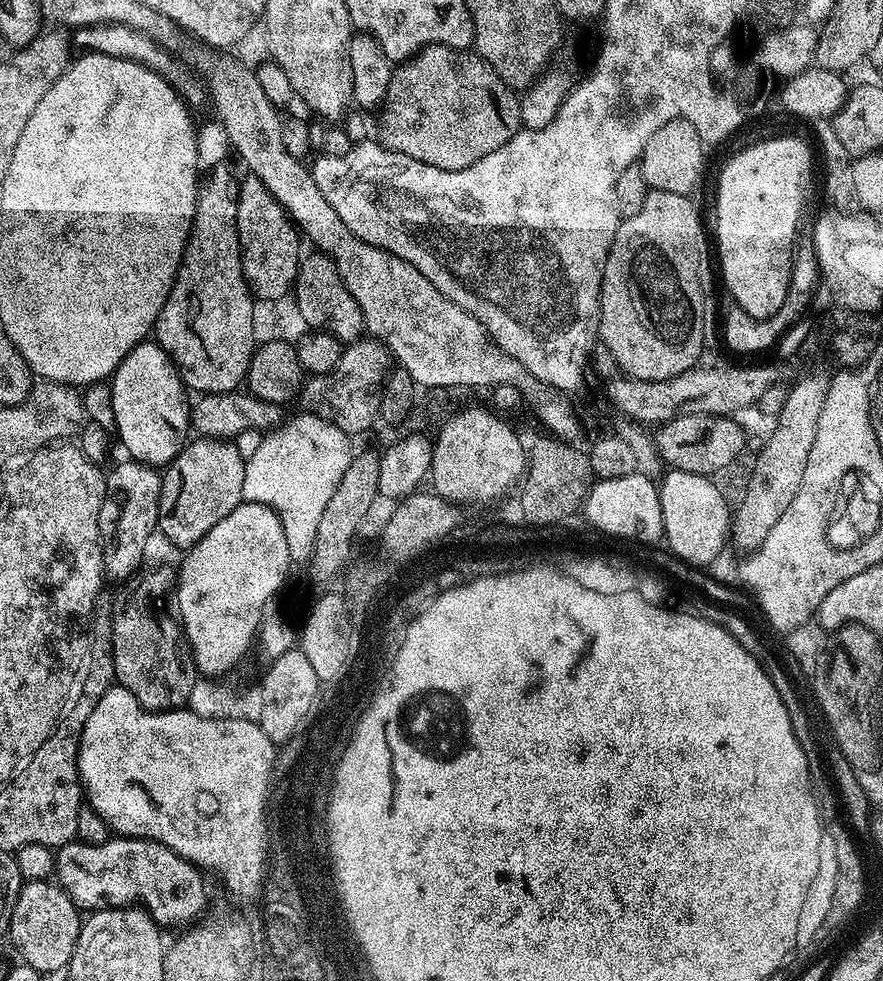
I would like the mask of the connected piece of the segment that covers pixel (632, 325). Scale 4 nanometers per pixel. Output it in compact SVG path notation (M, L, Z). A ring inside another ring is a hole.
M649 190L646 194L646 202L642 202L642 210L638 214L623 217L614 234L614 242L608 251L606 266L602 274L602 286L600 287L600 330L599 343L614 354L614 362L617 369L625 377L634 380L669 380L686 370L697 367L699 355L706 345L704 339L704 284L700 281L700 267L710 252L710 240L704 237L704 224L700 221L700 212L696 209L695 199L692 196L682 194L670 194L670 190Z

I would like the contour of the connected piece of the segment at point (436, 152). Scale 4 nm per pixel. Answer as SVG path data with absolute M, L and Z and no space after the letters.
M427 44L393 71L379 112L379 143L392 152L406 154L418 162L426 162L426 166L438 166L438 170L447 172L474 166L478 158L486 158L498 146L506 146L522 128L520 96L475 51L447 48L445 44Z

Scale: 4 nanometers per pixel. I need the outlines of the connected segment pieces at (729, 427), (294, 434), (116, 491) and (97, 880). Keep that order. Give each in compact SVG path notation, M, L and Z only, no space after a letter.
M690 414L659 425L654 447L669 469L699 476L715 477L715 472L728 468L744 452L744 428L732 416Z
M304 415L308 416L292 416L289 420L287 417L265 435L254 456L245 459L242 478L242 494L247 503L261 504L280 514L288 559L292 562L311 559L319 519L354 455L353 441L347 432L321 416Z
M128 458L107 473L104 482L104 501L100 511L100 541L104 544L105 577L123 581L141 571L148 531L160 518L161 473L155 467L137 464Z
M110 838L105 844L63 844L54 852L54 880L81 910L125 908L139 902L152 919L165 929L172 928L175 924L189 925L203 908L206 894L206 887L202 884L196 865L156 840L135 838Z

